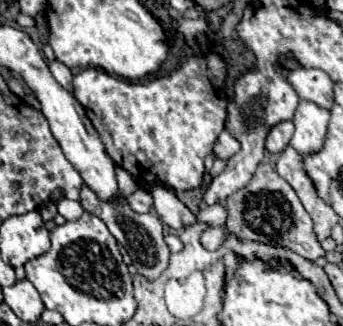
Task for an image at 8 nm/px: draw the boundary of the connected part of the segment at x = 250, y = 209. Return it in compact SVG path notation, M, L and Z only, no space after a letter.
M262 162L258 166L256 174L252 176L252 180L242 190L238 190L226 198L226 204L228 204L228 222L224 226L210 226L202 234L204 248L216 250L222 244L224 230L230 230L242 240L258 240L258 242L270 242L270 244L286 246L286 248L298 252L300 256L304 256L308 260L318 260L320 256L326 254L314 236L312 220L310 220L308 212L304 210L302 202L298 200L296 192L266 162Z

